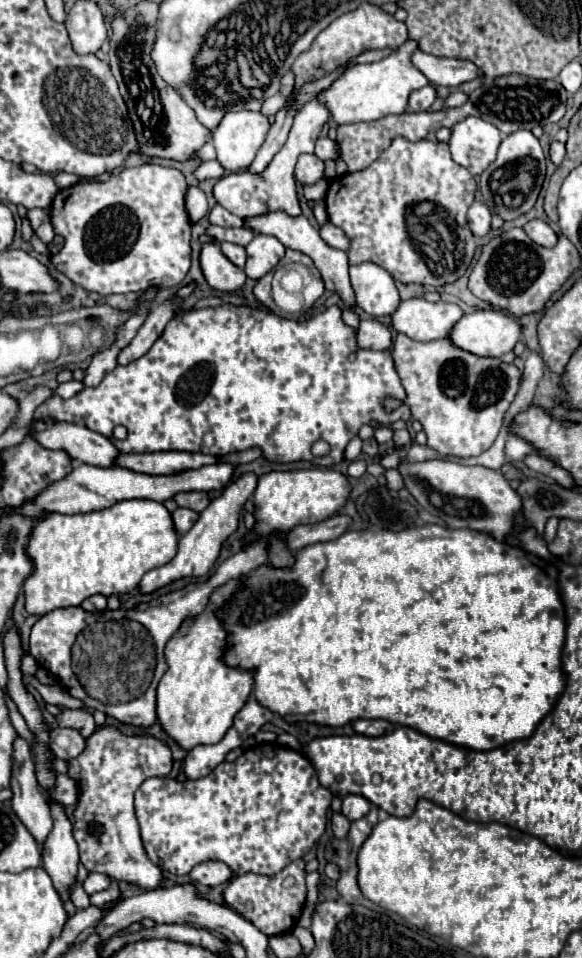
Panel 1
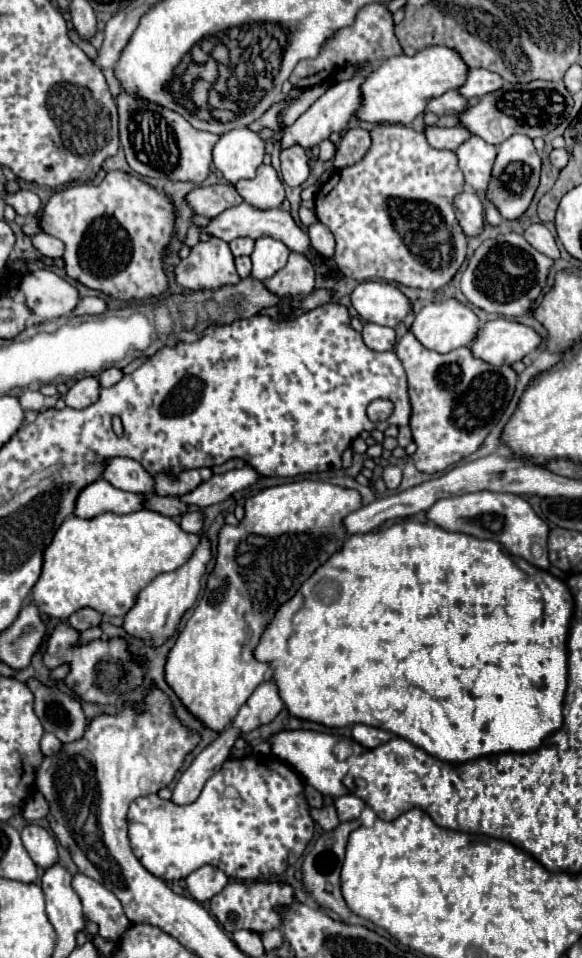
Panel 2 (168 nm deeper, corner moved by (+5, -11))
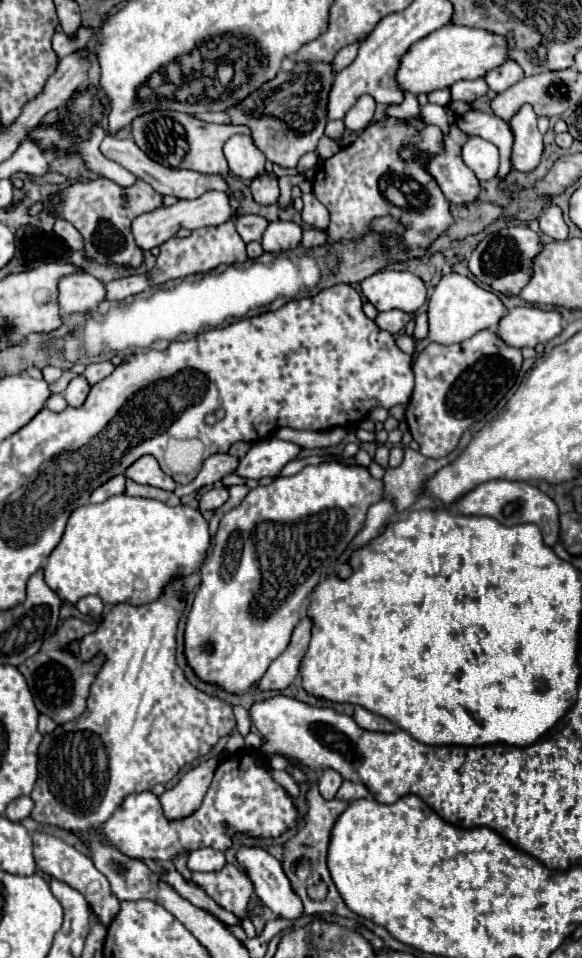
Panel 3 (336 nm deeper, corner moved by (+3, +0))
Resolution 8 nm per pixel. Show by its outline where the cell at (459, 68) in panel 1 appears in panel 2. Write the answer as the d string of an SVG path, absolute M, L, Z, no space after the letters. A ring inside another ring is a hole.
M470 69L466 83L458 91L466 99L478 99L492 91L498 91L502 85L504 85L504 79L500 79L500 75L486 69Z

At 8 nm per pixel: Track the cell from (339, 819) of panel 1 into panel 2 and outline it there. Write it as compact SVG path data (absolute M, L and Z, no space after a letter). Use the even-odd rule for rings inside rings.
M334 803L324 805L324 807L318 811L316 821L320 823L320 827L322 827L324 831L332 831L332 829L336 829L336 825L338 825L340 821L338 821L338 815L336 815L336 807L334 807Z

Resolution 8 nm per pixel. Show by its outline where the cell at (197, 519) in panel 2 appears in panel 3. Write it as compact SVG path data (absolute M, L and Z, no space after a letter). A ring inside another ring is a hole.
M222 486L222 488L212 488L208 492L202 494L200 502L198 502L198 510L200 512L206 512L206 510L216 510L220 508L224 502L228 500L228 490Z

